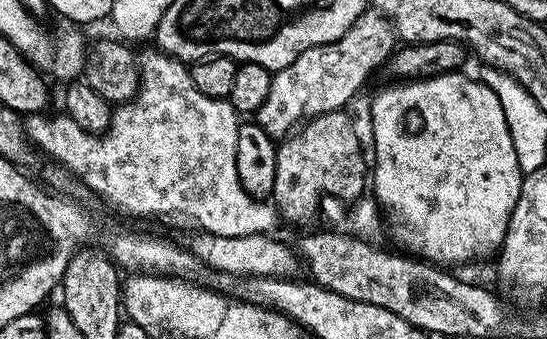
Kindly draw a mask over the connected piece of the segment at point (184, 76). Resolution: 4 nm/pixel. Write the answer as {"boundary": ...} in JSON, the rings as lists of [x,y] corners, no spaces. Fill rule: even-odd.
{"boundary":[[[156,46],[145,48],[137,56],[137,69],[141,72],[141,87],[133,99],[126,104],[119,104],[113,108],[113,117],[109,123],[109,128],[102,132],[100,136],[91,134],[83,130],[74,122],[72,118],[64,114],[49,116],[44,113],[28,113],[23,120],[25,126],[26,139],[39,151],[46,152],[50,156],[50,161],[56,162],[60,167],[69,173],[70,177],[82,180],[91,191],[97,196],[102,196],[113,208],[118,208],[121,212],[130,212],[133,216],[174,216],[177,220],[190,220],[200,231],[219,234],[220,236],[246,236],[247,234],[269,234],[274,230],[279,213],[272,203],[265,200],[256,200],[249,196],[247,190],[239,182],[239,170],[235,170],[235,142],[239,138],[239,114],[229,104],[228,100],[216,100],[207,98],[207,94],[199,94],[195,90],[195,82],[191,82],[189,68],[182,61],[169,56]]]}

